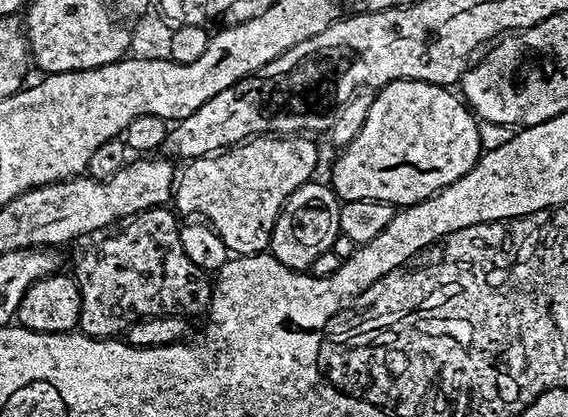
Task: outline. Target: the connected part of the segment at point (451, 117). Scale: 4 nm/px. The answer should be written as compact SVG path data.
M401 80L379 87L370 104L366 124L362 124L362 132L339 151L340 159L332 166L330 185L337 198L344 202L378 200L390 202L397 208L414 206L439 194L463 174L470 173L482 153L478 122L471 109L452 93L451 89L436 86L433 82Z

